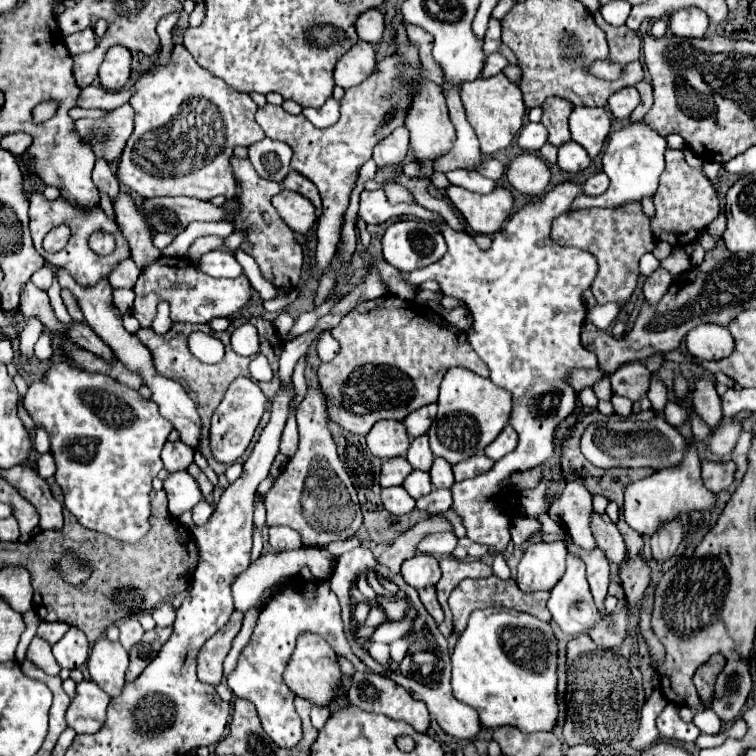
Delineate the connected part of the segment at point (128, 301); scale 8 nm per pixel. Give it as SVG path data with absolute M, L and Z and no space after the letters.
M116 288L114 290L114 304L122 314L132 308L132 300L134 300L134 292L132 290L126 290L126 288Z

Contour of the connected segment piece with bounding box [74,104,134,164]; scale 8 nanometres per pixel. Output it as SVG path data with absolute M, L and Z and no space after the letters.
M122 104L110 110L104 118L82 118L74 122L76 134L92 146L96 158L104 158L108 164L120 158L128 136L134 128L134 110L130 104Z

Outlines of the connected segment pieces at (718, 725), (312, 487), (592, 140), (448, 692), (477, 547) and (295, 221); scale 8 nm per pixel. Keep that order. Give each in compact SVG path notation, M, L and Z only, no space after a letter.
M706 709L696 714L692 721L702 733L716 734L722 729L722 721L712 710Z
M308 390L296 414L300 446L284 472L264 498L268 526L290 526L300 536L304 546L326 546L334 540L352 538L362 526L362 512L356 490L342 462L338 460L336 444L328 430L326 398L322 390Z
M576 106L570 114L572 140L584 146L590 158L596 158L610 132L610 116L606 108Z
M436 624L430 626L430 632L432 632L434 640L438 642L438 654L444 658L444 676L440 676L438 684L436 684L436 686L424 686L424 684L420 684L420 682L416 682L416 680L408 680L408 678L404 678L404 676L388 676L388 678L396 680L400 686L404 686L404 688L412 694L412 698L424 702L426 708L428 708L428 712L430 712L430 716L440 724L440 728L442 728L446 734L450 734L450 736L454 736L454 738L464 738L464 740L476 738L476 734L480 732L478 712L476 712L472 706L468 706L468 704L456 700L454 694L452 694L452 688L450 688L450 656L448 656L446 638L440 634L440 630L438 630Z
M458 538L458 544L462 544L462 546L468 550L468 554L470 554L470 556L474 556L474 558L480 558L480 556L484 556L484 554L488 552L488 548L484 548L482 544L470 542L468 538Z
M280 190L280 194L272 198L272 204L278 210L280 218L298 234L306 234L316 222L314 204L298 192Z

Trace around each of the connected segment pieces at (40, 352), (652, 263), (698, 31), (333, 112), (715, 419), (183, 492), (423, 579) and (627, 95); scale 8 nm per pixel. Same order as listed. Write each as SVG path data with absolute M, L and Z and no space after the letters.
M46 332L40 334L36 346L34 346L34 356L40 360L40 362L46 362L54 356L54 348L52 348L52 342L50 342L50 336Z
M642 256L642 258L640 258L640 274L642 274L644 278L650 276L658 266L660 266L660 262L658 262L656 256Z
M682 8L670 16L670 30L680 38L702 38L708 28L706 12L700 8Z
M328 98L320 108L304 108L302 114L316 128L328 128L328 126L336 124L340 118L340 102L336 98Z
M700 378L694 384L694 390L692 390L692 406L694 406L694 412L710 428L716 428L716 424L722 422L722 416L720 416L720 396L716 392L716 386L710 380Z
M188 472L168 474L164 480L164 490L168 494L168 508L176 518L186 510L192 510L202 500L202 492Z
M416 554L402 564L402 576L416 590L424 586L434 586L440 580L438 560L430 554Z
M628 86L628 88L622 88L620 92L614 92L608 98L608 110L616 120L624 122L630 118L632 110L638 106L638 102L640 102L638 90L634 86Z

